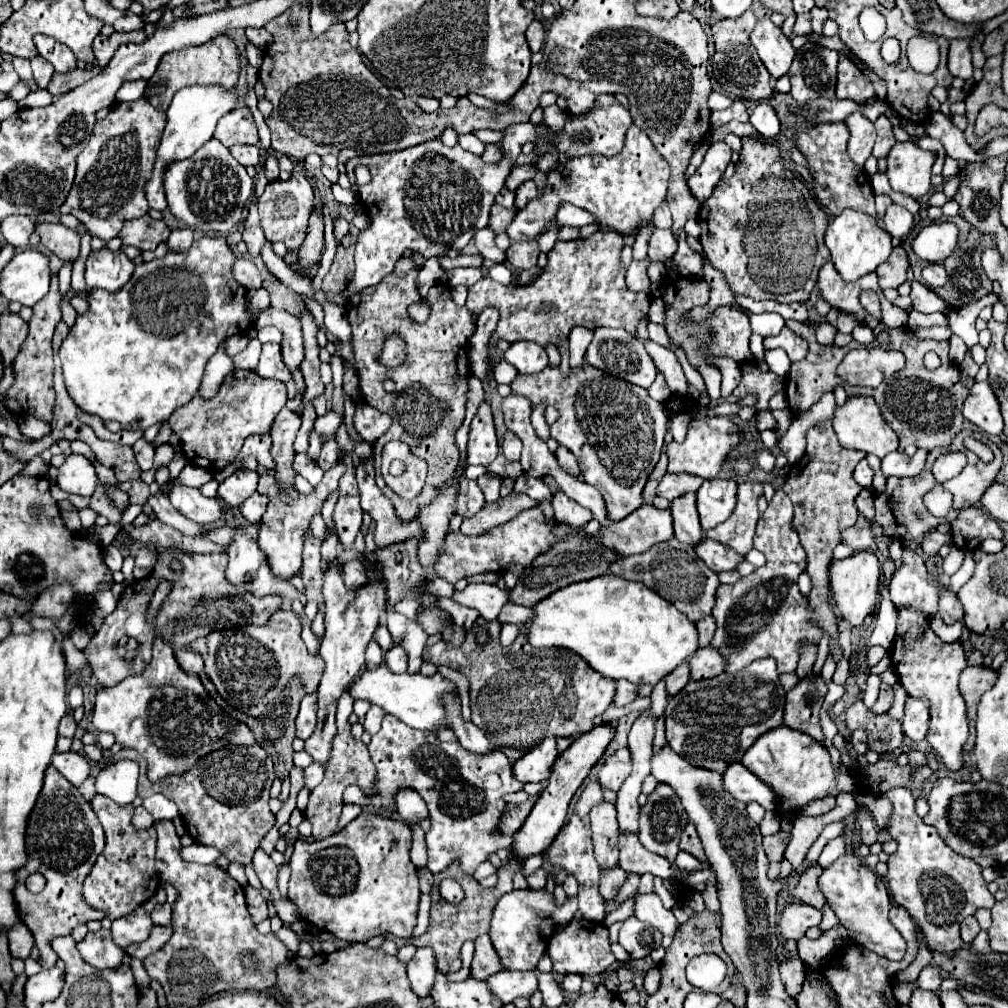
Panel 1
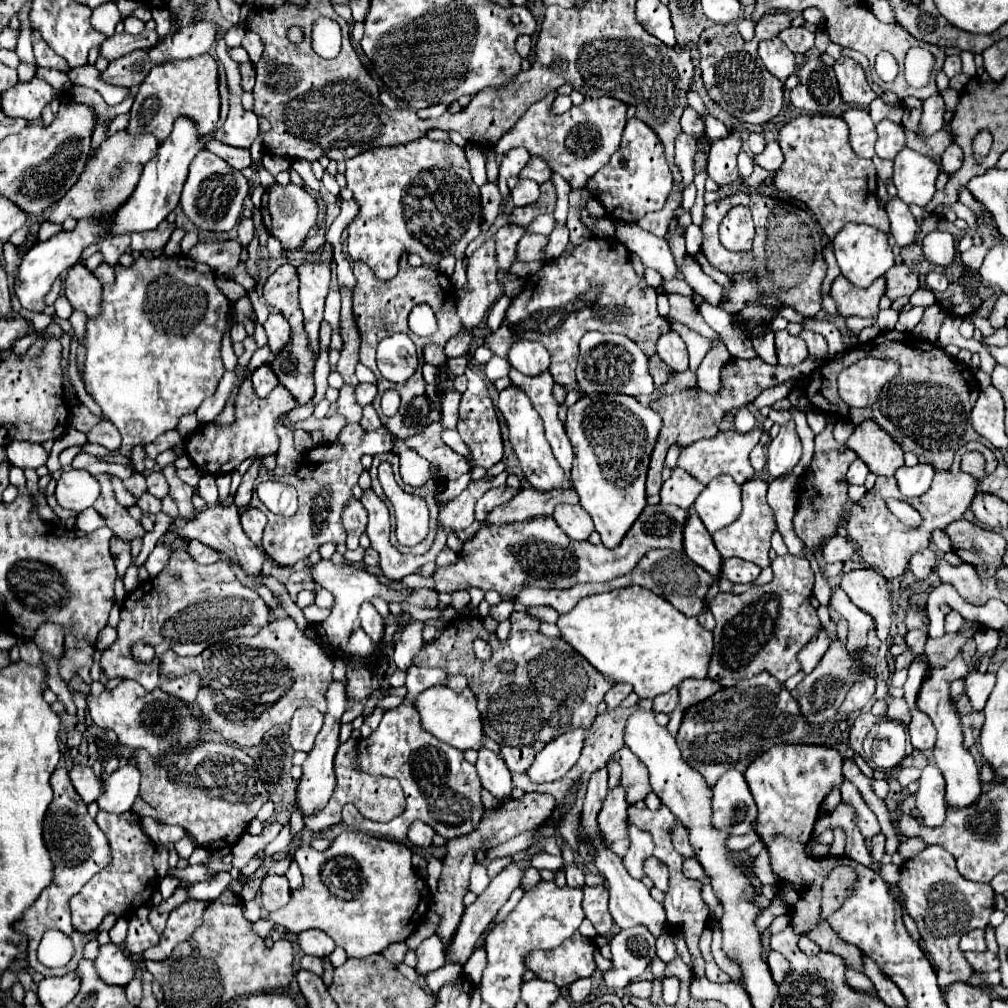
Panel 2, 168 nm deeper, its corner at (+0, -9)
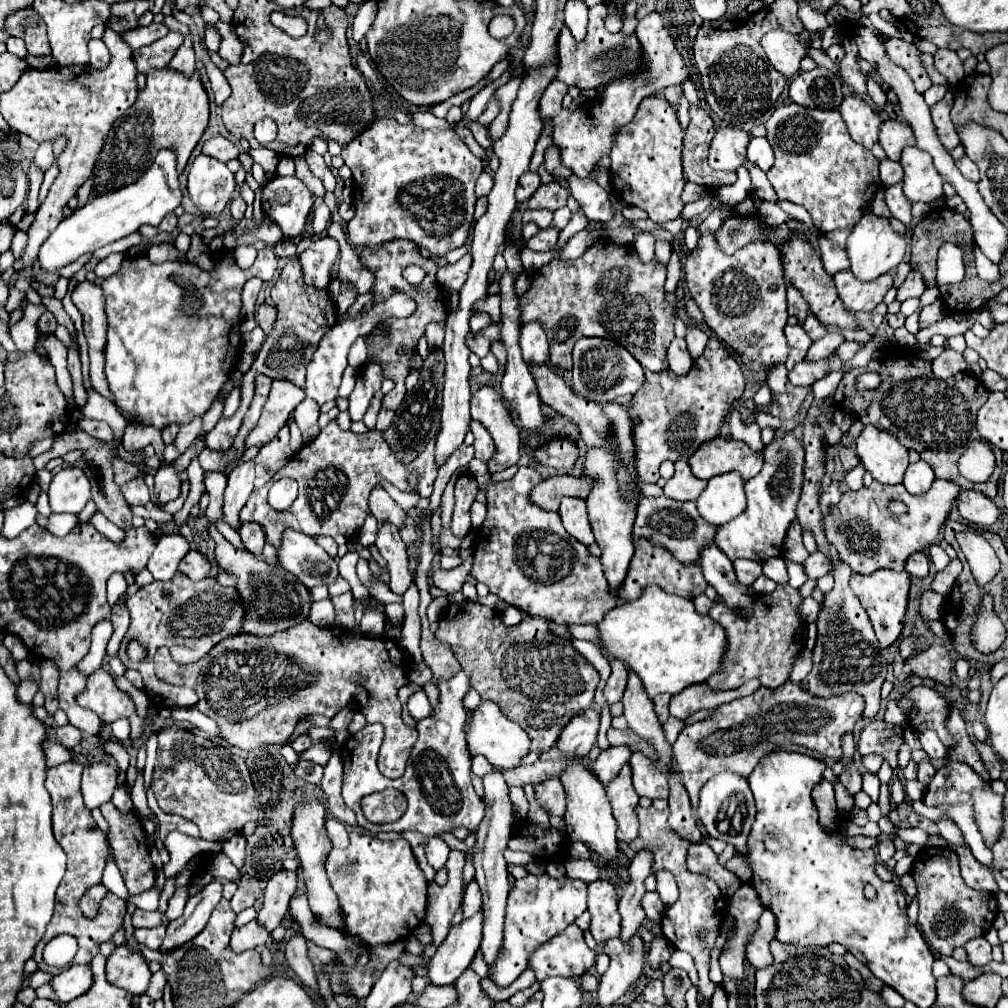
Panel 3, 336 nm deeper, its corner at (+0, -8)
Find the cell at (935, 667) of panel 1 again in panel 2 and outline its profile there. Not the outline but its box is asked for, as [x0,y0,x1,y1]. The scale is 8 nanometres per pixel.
[916,654,982,808]

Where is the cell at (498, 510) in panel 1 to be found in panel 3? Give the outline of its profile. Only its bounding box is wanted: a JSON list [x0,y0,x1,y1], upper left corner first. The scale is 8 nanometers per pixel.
[530,475,592,511]

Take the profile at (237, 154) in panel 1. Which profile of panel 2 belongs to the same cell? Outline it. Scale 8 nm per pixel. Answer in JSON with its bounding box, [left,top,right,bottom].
[206,138,252,170]

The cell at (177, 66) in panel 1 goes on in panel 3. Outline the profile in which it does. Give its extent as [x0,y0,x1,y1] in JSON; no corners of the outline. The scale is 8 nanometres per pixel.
[92,67,208,195]

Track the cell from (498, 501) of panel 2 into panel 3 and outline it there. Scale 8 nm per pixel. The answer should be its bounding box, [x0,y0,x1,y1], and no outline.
[472,501,486,527]

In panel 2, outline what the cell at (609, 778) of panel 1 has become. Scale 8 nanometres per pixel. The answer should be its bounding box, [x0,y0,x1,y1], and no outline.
[614,746,650,804]

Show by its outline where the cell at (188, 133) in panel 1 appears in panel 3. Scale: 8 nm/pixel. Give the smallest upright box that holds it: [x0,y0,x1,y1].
[38,149,182,273]

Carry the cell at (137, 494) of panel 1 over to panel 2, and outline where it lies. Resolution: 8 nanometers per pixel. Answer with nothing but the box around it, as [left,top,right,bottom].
[124,472,146,498]

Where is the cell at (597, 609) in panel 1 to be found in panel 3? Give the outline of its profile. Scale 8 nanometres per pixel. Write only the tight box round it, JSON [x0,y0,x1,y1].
[598,585,726,699]

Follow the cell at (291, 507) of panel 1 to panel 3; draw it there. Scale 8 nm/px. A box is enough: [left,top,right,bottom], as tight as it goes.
[240,421,438,549]

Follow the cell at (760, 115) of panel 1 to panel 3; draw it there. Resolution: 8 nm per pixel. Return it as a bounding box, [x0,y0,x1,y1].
[748,137,774,171]

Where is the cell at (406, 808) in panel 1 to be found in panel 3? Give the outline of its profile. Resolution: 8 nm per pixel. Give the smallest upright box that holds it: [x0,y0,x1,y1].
[426,837,450,871]

